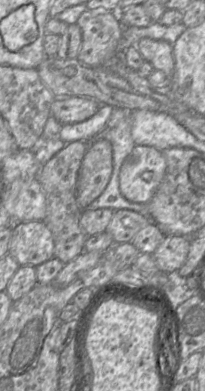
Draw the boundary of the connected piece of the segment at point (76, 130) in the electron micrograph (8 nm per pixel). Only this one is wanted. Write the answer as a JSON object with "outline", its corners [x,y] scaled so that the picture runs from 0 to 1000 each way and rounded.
{"outline":[[[493,269],[473,289],[444,302],[385,315],[302,320],[288,353],[322,368],[361,361],[434,363],[517,327],[546,289],[546,271]]]}

